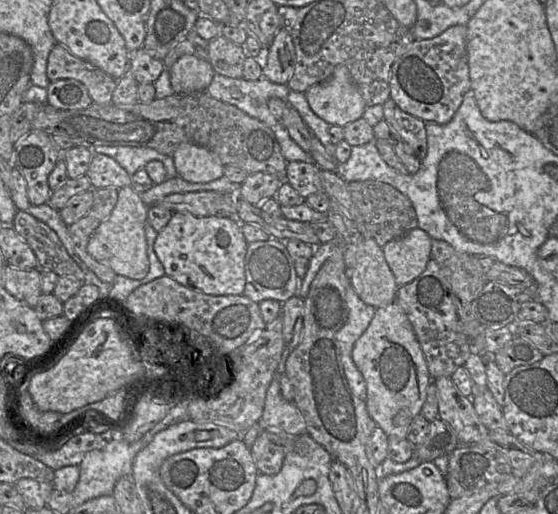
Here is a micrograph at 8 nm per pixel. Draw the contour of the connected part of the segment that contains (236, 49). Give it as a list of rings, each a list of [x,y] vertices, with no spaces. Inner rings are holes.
[[[222,35],[208,41],[207,60],[216,74],[228,78],[242,78],[243,64],[247,52],[241,45],[237,45]]]

